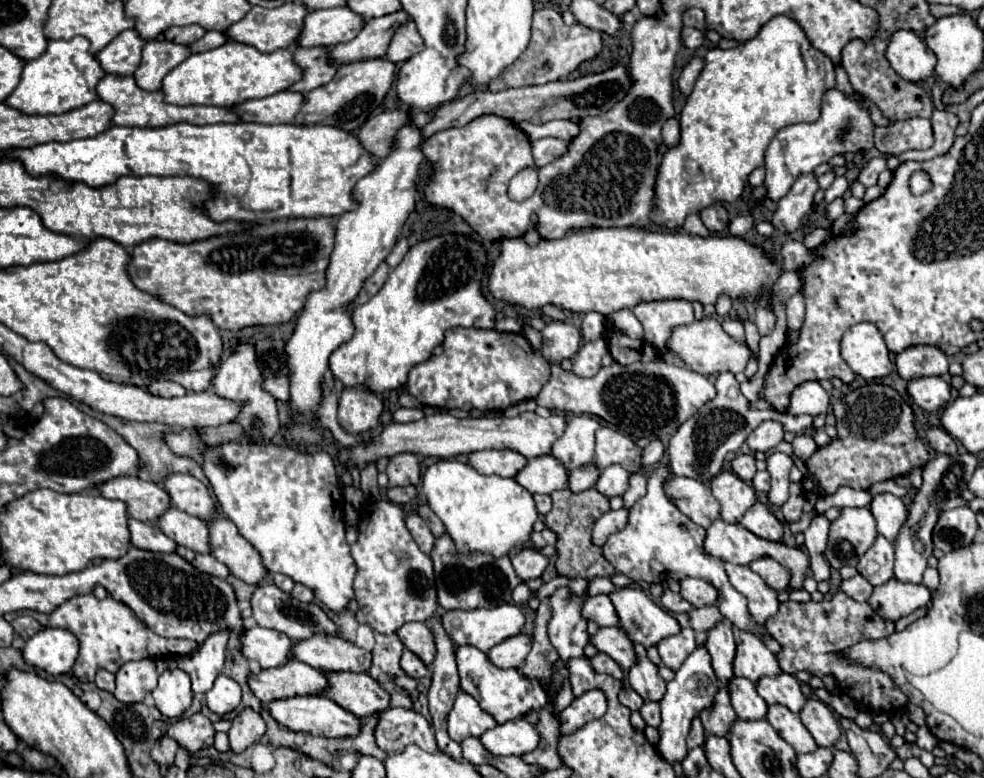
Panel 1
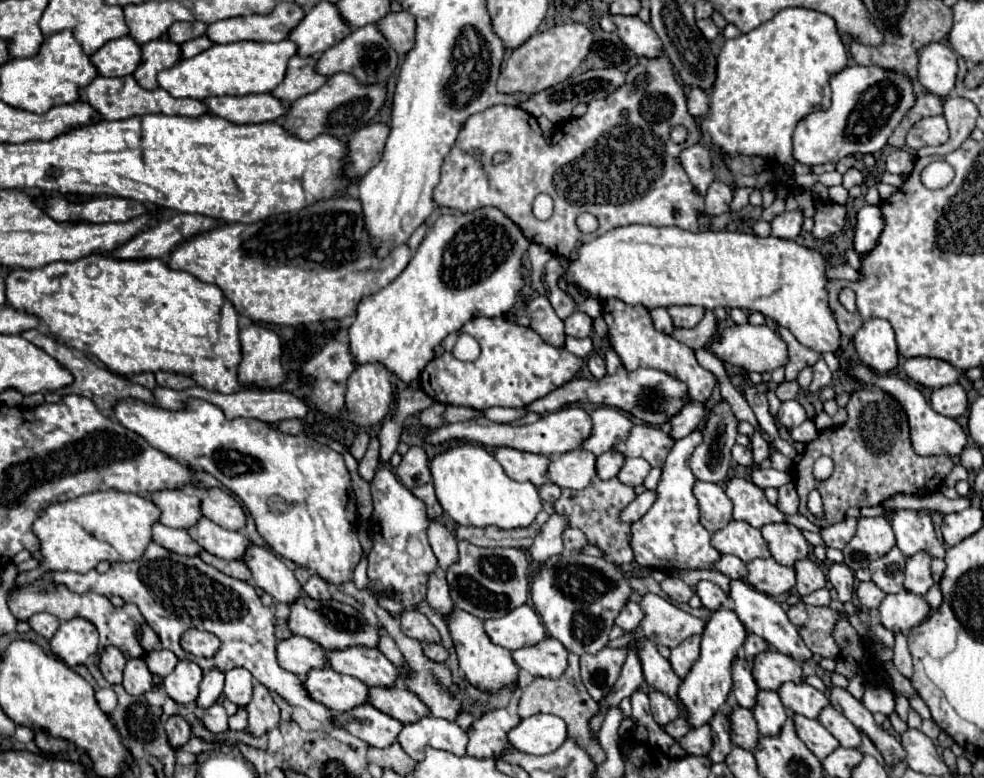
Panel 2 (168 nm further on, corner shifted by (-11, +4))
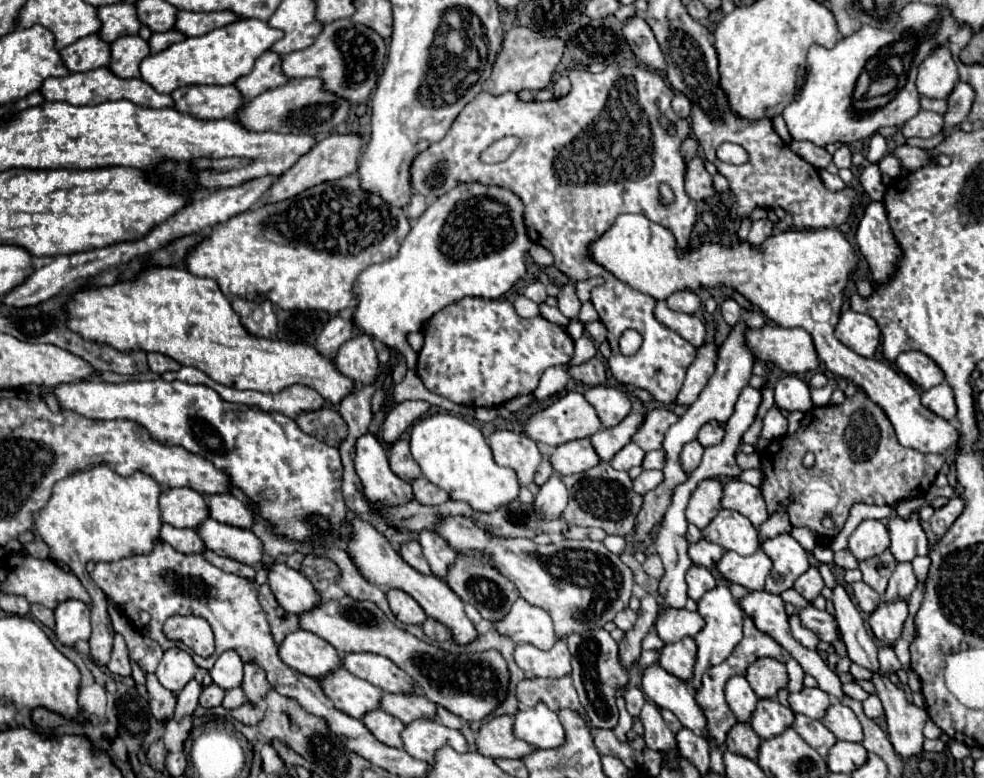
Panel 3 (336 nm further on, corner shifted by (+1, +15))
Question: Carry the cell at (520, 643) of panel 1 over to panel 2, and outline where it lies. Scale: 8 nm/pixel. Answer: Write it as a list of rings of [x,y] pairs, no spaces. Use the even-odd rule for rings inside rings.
[[[545,638],[537,646],[519,648],[513,652],[515,664],[529,672],[531,676],[547,676],[547,678],[559,678],[567,670],[567,656],[569,650],[559,644],[555,638]]]

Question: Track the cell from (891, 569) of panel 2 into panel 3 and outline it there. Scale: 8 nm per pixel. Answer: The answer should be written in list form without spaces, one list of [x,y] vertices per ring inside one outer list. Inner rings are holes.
[[[885,549],[881,555],[875,555],[875,557],[869,557],[869,559],[861,561],[859,569],[863,573],[863,581],[867,585],[871,585],[879,595],[883,595],[895,565],[897,565],[895,557],[891,555],[889,549]]]

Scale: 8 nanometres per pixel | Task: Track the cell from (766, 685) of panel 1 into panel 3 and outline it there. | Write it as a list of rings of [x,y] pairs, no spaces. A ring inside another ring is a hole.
[[[803,687],[799,693],[789,693],[789,705],[795,713],[821,719],[827,705],[831,705],[831,697],[819,687]]]

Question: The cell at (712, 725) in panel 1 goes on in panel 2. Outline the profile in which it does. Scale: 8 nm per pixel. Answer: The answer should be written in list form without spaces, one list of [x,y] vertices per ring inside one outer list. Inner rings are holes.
[[[735,706],[729,714],[731,718],[731,740],[739,748],[755,750],[755,744],[759,744],[759,730],[757,722],[753,718],[753,712],[741,706]]]

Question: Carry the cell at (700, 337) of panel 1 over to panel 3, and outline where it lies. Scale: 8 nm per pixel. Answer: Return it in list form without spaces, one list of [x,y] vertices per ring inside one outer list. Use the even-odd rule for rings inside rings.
[[[765,323],[761,329],[747,329],[745,331],[745,343],[747,343],[747,347],[755,359],[771,361],[791,375],[803,375],[803,373],[819,367],[811,335],[803,329],[783,329],[783,327]]]

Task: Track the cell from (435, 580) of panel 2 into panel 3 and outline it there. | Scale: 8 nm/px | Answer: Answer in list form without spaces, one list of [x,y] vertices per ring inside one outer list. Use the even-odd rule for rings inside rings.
[[[411,541],[411,543],[403,545],[403,549],[399,551],[399,555],[401,555],[415,571],[419,571],[419,573],[423,573],[423,575],[433,575],[433,573],[431,573],[431,567],[427,565],[427,561],[425,561],[425,557],[423,557],[423,553],[421,553],[421,545],[419,545],[417,541]]]

